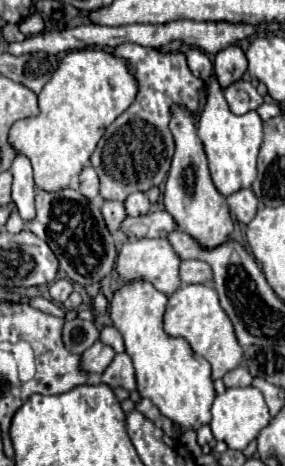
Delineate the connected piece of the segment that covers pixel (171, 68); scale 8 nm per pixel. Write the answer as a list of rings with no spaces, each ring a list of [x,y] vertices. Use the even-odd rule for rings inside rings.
[[[124,42],[116,46],[112,54],[128,62],[128,70],[138,84],[138,96],[132,106],[106,128],[90,164],[100,178],[100,196],[104,200],[124,200],[136,190],[148,192],[152,186],[160,186],[166,178],[174,154],[174,140],[168,128],[170,106],[184,104],[188,110],[196,112],[198,94],[204,84],[190,72],[182,52],[160,52],[156,48]]]

